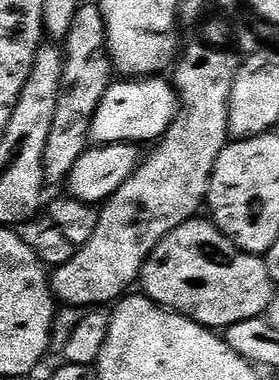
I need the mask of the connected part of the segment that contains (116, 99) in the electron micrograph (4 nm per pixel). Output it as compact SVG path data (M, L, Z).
M165 76L129 78L110 82L99 108L89 122L92 141L97 144L107 142L132 142L134 144L156 143L167 132L175 120L179 109L179 99L172 81Z

